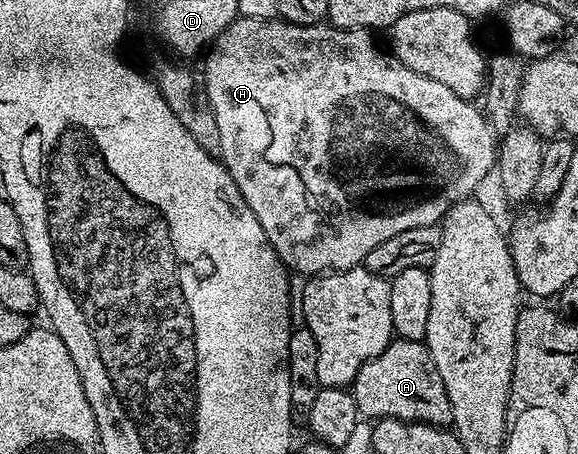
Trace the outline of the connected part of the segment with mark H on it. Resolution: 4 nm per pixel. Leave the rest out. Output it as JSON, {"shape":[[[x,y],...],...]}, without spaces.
{"shape":[[[238,16],[236,20],[229,21],[229,28],[223,30],[223,34],[219,34],[219,38],[213,41],[207,52],[209,57],[205,60],[203,83],[205,85],[205,93],[209,99],[209,105],[215,114],[215,123],[219,126],[219,142],[221,143],[219,159],[231,174],[231,178],[235,178],[235,186],[239,186],[241,199],[247,202],[247,206],[251,206],[255,218],[259,218],[259,226],[263,226],[263,234],[267,234],[267,238],[281,263],[285,265],[286,269],[292,270],[297,274],[325,274],[330,270],[358,267],[365,261],[367,254],[371,254],[371,250],[375,250],[375,246],[379,246],[379,242],[387,242],[387,238],[395,238],[395,234],[403,234],[403,230],[415,230],[415,226],[440,225],[445,215],[449,213],[450,206],[459,203],[460,200],[470,199],[476,193],[473,191],[488,178],[489,172],[491,176],[497,162],[499,140],[494,135],[493,128],[486,120],[482,109],[472,99],[456,96],[454,92],[447,90],[447,86],[442,86],[441,83],[433,81],[432,78],[423,78],[423,74],[415,74],[415,70],[403,66],[403,62],[399,62],[396,56],[390,54],[386,49],[385,53],[383,49],[377,48],[376,42],[373,41],[373,36],[374,33],[372,31],[363,28],[334,28],[325,22],[319,24],[291,24],[289,21],[280,18],[276,20],[260,20],[259,18]]]}

